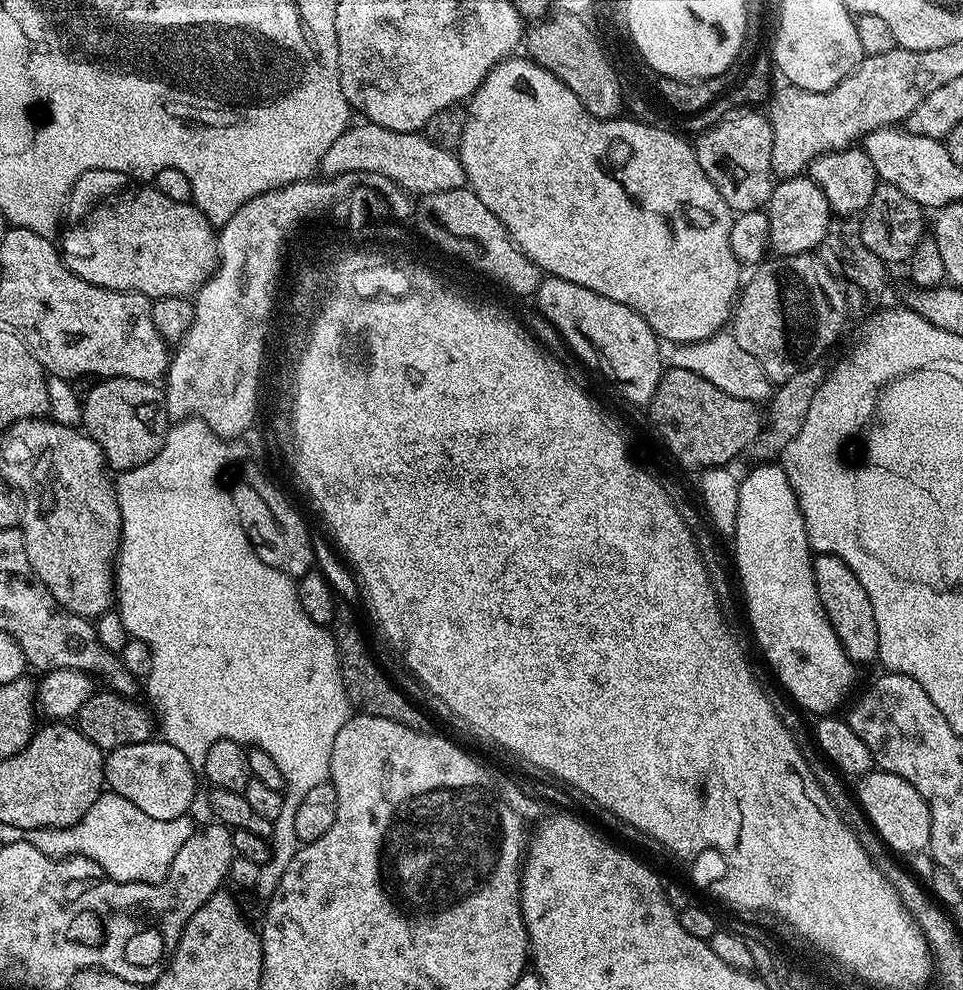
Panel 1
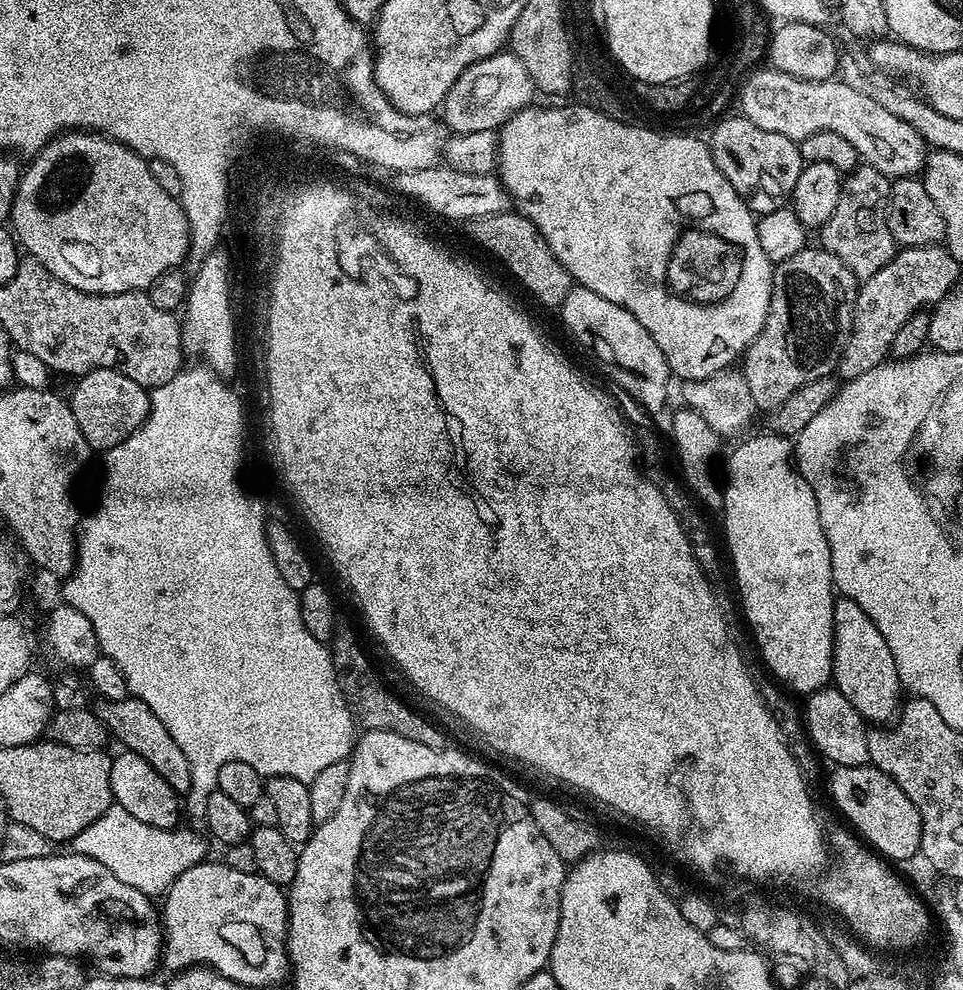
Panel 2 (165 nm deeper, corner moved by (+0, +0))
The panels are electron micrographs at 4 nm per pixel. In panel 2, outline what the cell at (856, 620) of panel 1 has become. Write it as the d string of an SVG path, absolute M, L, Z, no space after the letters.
M843 598L834 603L832 680L846 702L850 702L869 725L884 726L895 721L902 707L902 685L898 666L894 666L894 654L890 654L882 630L870 622L870 614L866 614L858 602Z

